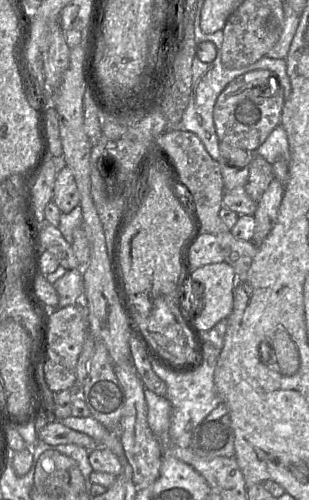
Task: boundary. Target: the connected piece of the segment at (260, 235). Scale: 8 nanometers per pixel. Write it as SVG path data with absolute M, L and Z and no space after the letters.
M274 179L257 203L257 209L254 213L256 228L252 239L256 246L265 240L276 223L284 189L285 187L279 180Z

